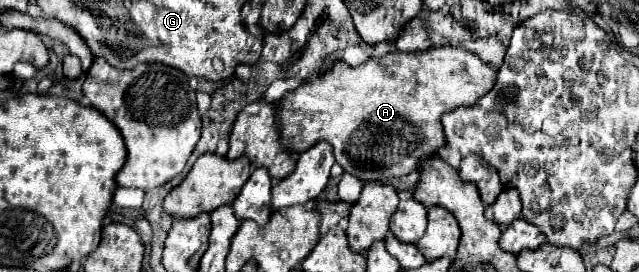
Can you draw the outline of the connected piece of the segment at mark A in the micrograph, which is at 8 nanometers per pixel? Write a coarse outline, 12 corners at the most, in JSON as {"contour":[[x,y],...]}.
{"contour":[[462,47],[336,61],[278,101],[280,143],[320,139],[360,181],[446,145],[442,113],[496,71]]}

